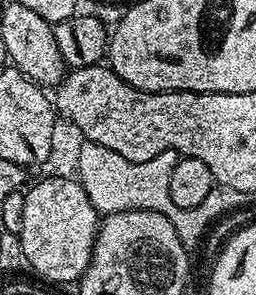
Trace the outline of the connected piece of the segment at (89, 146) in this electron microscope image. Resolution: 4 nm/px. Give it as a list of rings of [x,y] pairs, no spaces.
[[[85,142],[82,147],[77,154],[75,174],[81,187],[87,192],[91,204],[97,209],[98,215],[104,216],[124,210],[159,212],[173,221],[175,232],[186,250],[193,252],[196,251],[197,245],[202,245],[207,234],[206,219],[187,216],[186,211],[175,208],[175,204],[171,204],[169,185],[171,184],[171,172],[179,157],[176,152],[173,150],[159,152],[155,160],[132,162],[119,156],[119,152],[111,152],[111,148],[103,148],[94,142]]]

